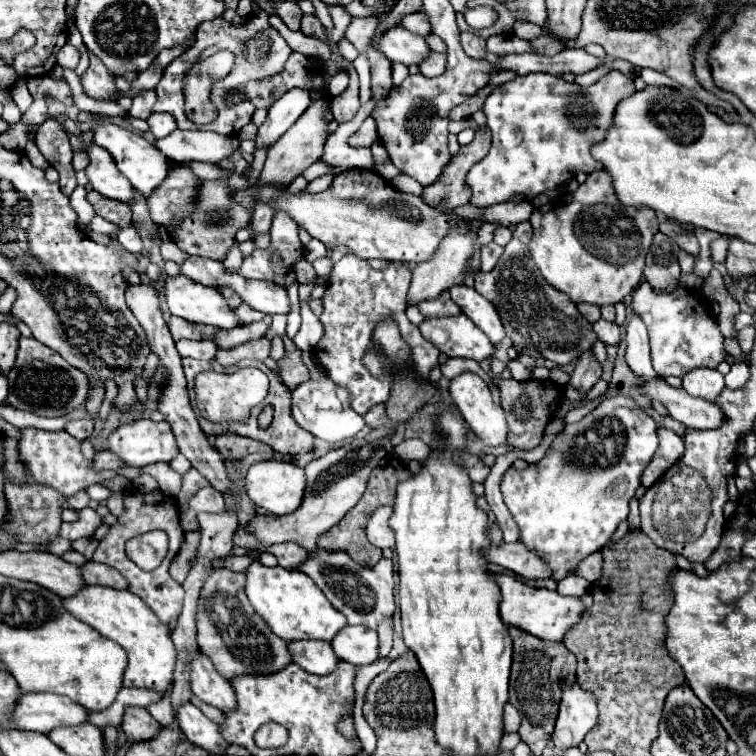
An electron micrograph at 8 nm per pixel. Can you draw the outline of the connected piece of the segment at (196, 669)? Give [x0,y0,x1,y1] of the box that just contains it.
[192,650,236,712]

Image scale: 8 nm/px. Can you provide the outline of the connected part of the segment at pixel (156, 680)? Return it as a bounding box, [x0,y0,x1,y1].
[64,586,176,694]

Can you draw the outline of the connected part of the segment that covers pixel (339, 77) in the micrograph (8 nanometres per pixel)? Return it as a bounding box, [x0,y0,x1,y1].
[328,72,348,94]

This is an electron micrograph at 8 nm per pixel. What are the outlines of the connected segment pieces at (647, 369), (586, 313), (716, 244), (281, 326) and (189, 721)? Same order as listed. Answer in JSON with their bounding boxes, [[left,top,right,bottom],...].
[[626,316,658,382],[576,302,600,322],[710,236,728,262],[266,316,286,340],[178,704,228,754]]

